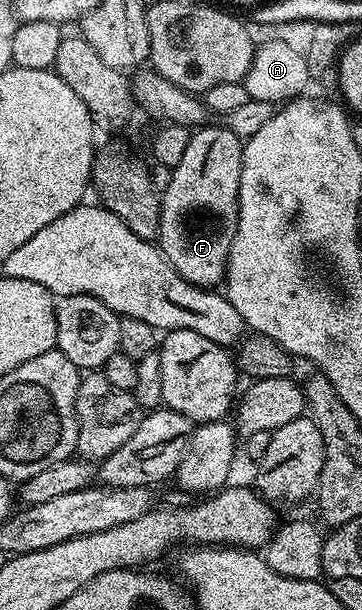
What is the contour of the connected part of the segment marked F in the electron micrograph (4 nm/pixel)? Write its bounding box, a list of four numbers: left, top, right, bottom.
[156,125,243,289]

